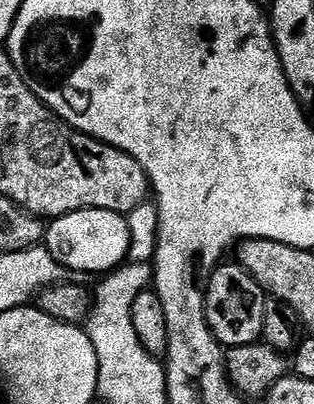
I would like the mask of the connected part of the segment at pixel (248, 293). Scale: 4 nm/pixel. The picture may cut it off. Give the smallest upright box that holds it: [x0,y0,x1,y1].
[204,264,266,346]

